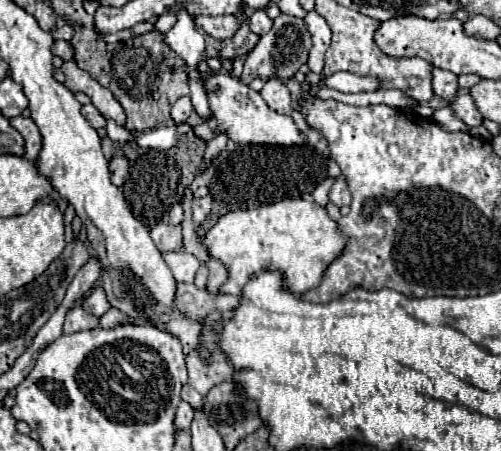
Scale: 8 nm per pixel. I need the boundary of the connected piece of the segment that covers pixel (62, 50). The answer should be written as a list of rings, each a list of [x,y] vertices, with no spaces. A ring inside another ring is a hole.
[[[62,40],[54,41],[52,45],[52,53],[55,56],[62,58],[64,61],[71,60],[74,56],[72,46],[70,52],[70,44]]]

